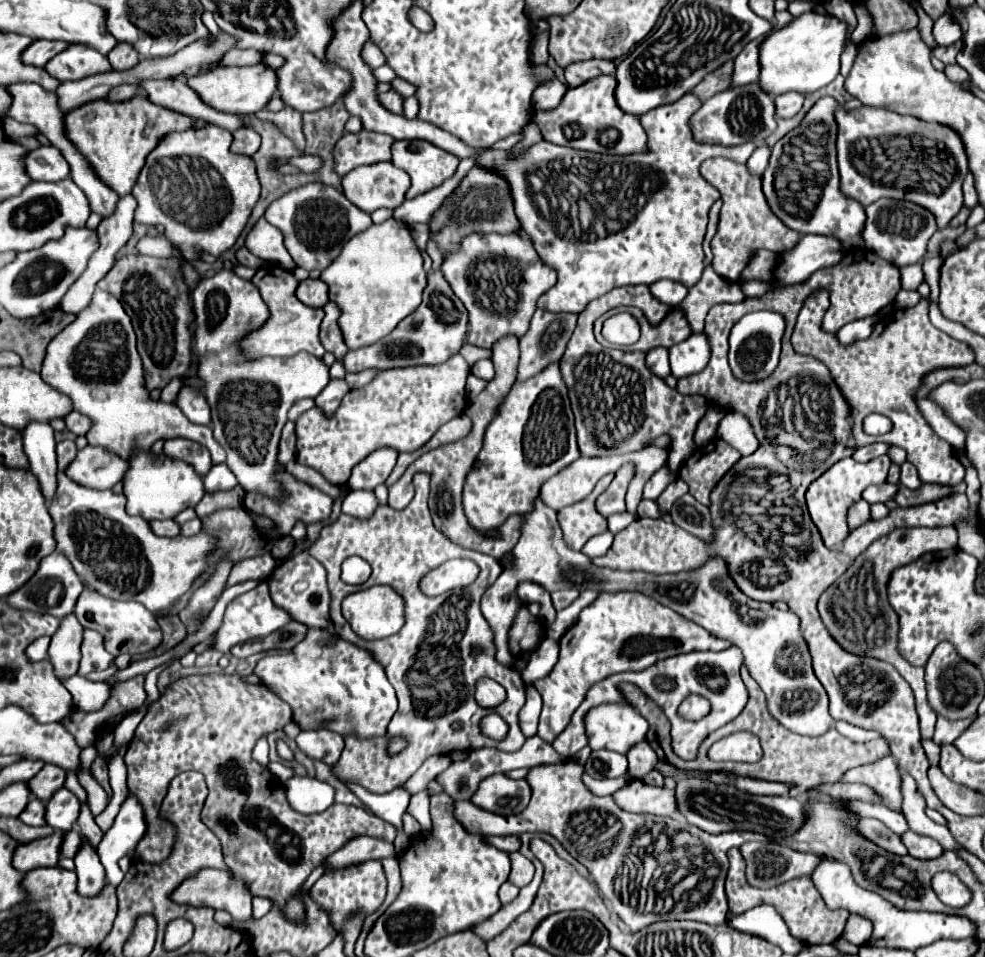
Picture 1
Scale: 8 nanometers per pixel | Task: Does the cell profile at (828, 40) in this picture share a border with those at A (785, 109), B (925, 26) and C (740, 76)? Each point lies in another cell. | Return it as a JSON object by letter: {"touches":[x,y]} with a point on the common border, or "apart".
{"A":{"touches":[790,91]},"B":"apart","C":{"touches":[758,60]}}

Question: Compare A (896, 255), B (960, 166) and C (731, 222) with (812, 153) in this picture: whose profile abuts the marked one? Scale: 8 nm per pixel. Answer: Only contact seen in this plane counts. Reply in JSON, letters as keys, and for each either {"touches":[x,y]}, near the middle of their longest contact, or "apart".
{"A":{"touches":[866,218]},"B":{"touches":[837,162]},"C":{"touches":[774,213]}}

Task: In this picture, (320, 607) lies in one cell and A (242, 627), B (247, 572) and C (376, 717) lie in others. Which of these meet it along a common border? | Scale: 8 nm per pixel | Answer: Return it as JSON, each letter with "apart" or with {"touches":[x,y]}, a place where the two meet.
{"A":{"touches":[274,602]},"B":{"touches":[270,574]},"C":{"touches":[318,627]}}

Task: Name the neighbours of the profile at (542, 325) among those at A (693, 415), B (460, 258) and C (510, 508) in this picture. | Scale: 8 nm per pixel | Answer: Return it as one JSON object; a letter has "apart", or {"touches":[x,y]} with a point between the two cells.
{"A":{"touches":[569,339]},"B":{"touches":[528,325]},"C":{"touches":[537,373]}}

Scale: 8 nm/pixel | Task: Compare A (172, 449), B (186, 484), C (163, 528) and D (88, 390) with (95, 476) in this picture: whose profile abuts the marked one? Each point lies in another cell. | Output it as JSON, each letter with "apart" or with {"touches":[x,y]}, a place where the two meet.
{"A":"apart","B":{"touches":[126,470]},"C":"apart","D":{"touches":[108,451]}}

